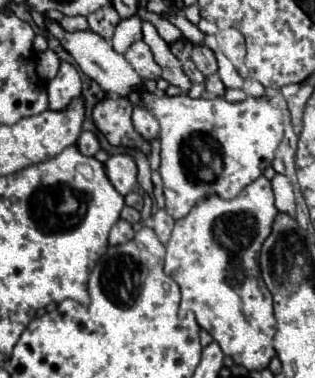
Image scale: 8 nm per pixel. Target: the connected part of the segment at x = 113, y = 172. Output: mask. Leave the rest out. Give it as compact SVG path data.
M116 154L110 156L104 164L106 168L106 176L110 180L110 184L122 194L126 196L130 190L136 188L136 164L128 154Z

